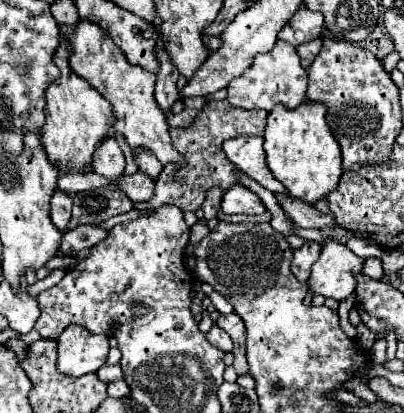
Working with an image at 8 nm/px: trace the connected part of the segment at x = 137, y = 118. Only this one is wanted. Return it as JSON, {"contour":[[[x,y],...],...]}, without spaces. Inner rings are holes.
{"contour":[[[80,20],[80,24],[72,30],[68,26],[64,28],[64,36],[70,40],[72,44],[72,54],[68,58],[70,68],[84,78],[86,82],[90,82],[90,86],[94,90],[98,90],[110,104],[112,104],[112,112],[116,116],[114,120],[114,130],[124,136],[126,144],[136,150],[136,148],[146,148],[150,150],[160,164],[168,164],[172,162],[176,168],[184,166],[184,158],[182,154],[172,146],[170,142],[170,134],[168,134],[168,124],[166,124],[166,116],[162,114],[162,110],[158,110],[158,104],[154,100],[154,82],[156,76],[140,66],[132,66],[128,64],[128,60],[124,58],[124,54],[118,50],[118,46],[110,40],[110,36],[106,36],[98,24]]]}

